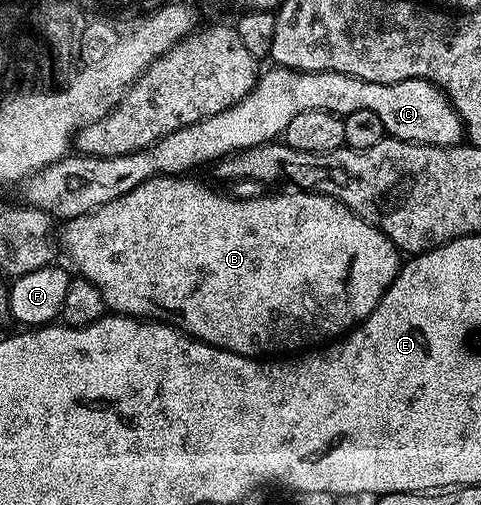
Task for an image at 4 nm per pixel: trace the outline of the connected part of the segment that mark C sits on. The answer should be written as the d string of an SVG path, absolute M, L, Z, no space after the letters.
M272 66L265 76L263 73L257 79L252 92L243 96L234 106L213 116L207 116L198 124L174 130L145 148L122 154L118 160L88 160L86 178L98 180L98 182L122 180L122 188L129 192L134 186L154 176L188 174L193 171L191 168L196 168L199 164L208 164L211 160L218 159L219 156L227 157L229 154L257 148L260 144L275 141L286 130L286 126L290 126L291 120L297 114L319 108L323 112L335 112L341 118L349 116L354 110L370 110L372 113L378 114L378 118L382 118L384 131L393 140L405 140L411 144L459 144L462 140L460 116L453 111L452 104L449 103L447 97L428 80L403 80L383 84L382 82L366 82L362 78L354 78L350 74L341 72L304 72L299 68Z

